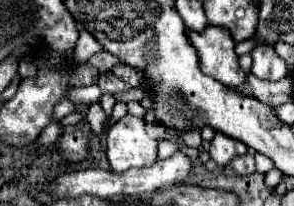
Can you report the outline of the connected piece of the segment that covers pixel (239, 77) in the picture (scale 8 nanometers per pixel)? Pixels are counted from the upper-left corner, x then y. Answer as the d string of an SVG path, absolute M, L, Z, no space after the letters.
M205 26L203 32L187 30L189 42L195 46L199 56L199 66L203 74L223 82L225 86L237 88L245 84L245 72L239 68L235 42L223 26Z

